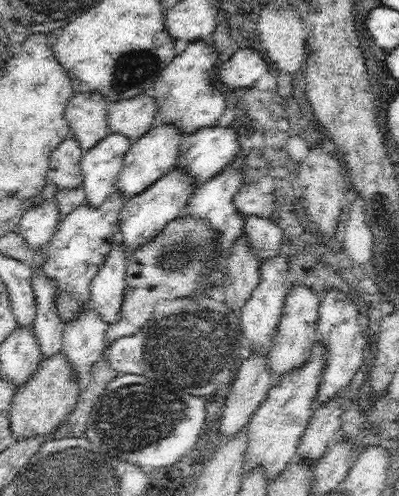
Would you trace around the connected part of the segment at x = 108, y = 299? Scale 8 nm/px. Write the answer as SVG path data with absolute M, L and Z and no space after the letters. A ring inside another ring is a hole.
M124 242L114 244L90 286L89 307L100 315L104 323L117 324L120 321L127 271L127 257Z

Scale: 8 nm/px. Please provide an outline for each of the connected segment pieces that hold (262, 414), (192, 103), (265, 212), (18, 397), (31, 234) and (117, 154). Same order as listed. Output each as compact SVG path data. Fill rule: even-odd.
M319 339L312 346L312 354L308 360L284 374L278 376L274 384L256 412L248 420L248 446L245 454L244 475L257 467L265 470L269 480L274 480L297 458L298 445L304 429L308 426L313 410L316 407L317 392L325 365L325 348Z
M194 40L188 42L185 50L163 68L153 84L157 121L173 124L181 132L196 132L198 128L210 128L218 124L220 116L226 110L226 101L224 94L214 84L214 76L219 70L216 54L212 43Z
M244 184L234 198L238 212L246 218L248 215L257 215L261 218L270 218L275 210L277 196L272 194L262 194L257 189L257 184Z
M61 350L50 358L42 358L34 376L18 386L7 415L10 419L13 438L30 438L30 436L48 436L60 425L64 425L68 414L72 412L82 386L77 384L77 378L72 372L72 365Z
M45 201L28 210L19 220L16 231L34 251L46 248L63 216L55 201Z
M112 132L83 152L79 167L90 207L103 206L110 194L117 192L118 176L131 143L127 136Z

